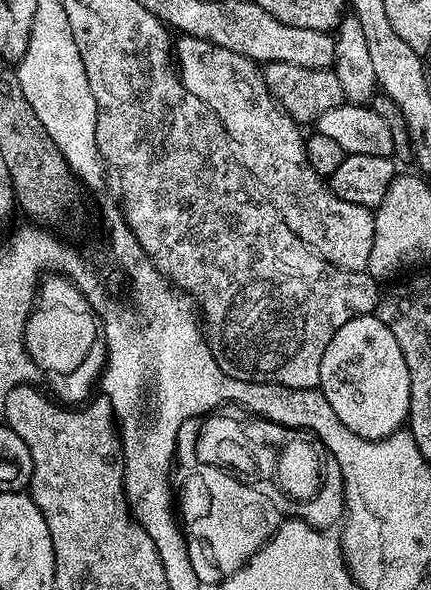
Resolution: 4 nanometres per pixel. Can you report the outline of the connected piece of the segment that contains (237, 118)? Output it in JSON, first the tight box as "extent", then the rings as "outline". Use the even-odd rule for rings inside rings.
{"extent":[172,36,375,272],"outline":[[[189,36],[179,37],[173,43],[172,53],[184,88],[190,94],[195,94],[208,109],[216,112],[228,132],[235,154],[242,161],[243,168],[257,180],[288,228],[330,263],[346,271],[364,272],[369,264],[374,240],[375,213],[369,207],[340,200],[331,192],[329,183],[313,171],[312,164],[307,160],[304,134],[301,134],[299,125],[282,110],[268,92],[268,84],[264,80],[259,63],[248,56],[242,56],[240,52],[228,52],[228,48],[220,48],[208,40]]]}

